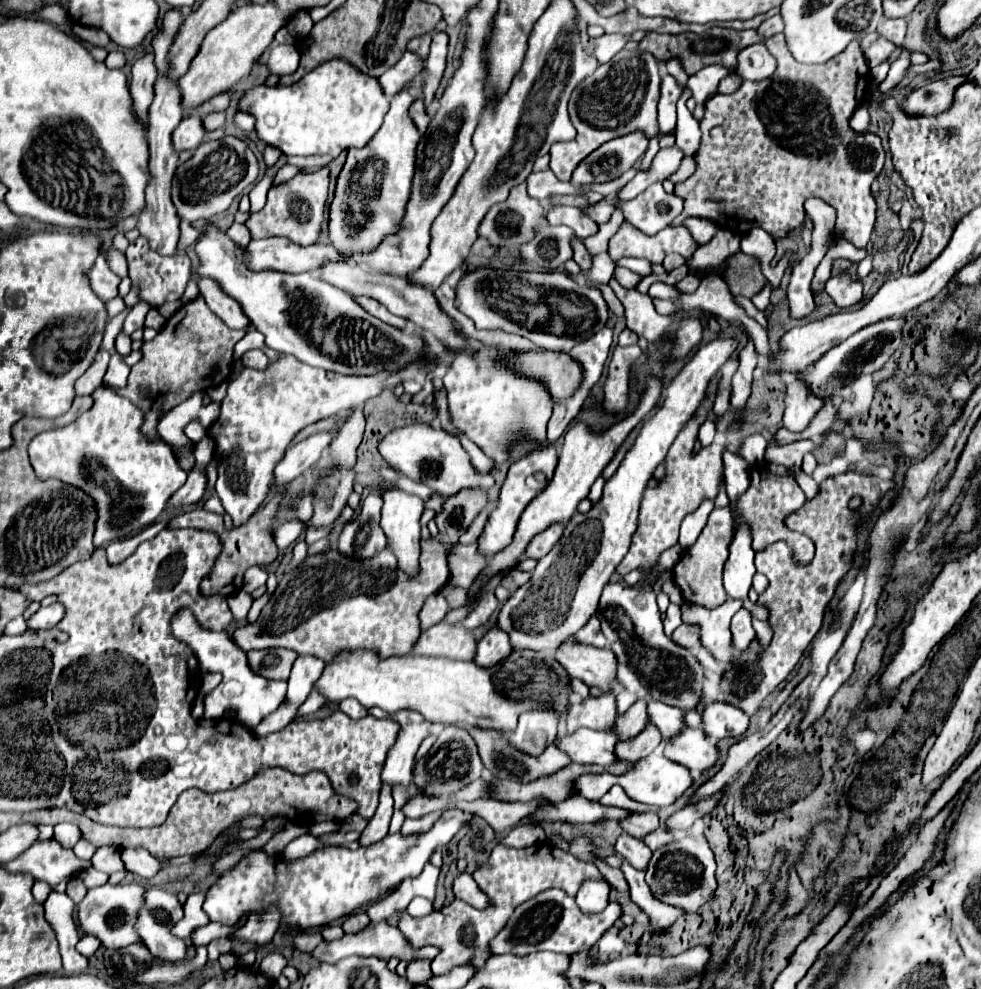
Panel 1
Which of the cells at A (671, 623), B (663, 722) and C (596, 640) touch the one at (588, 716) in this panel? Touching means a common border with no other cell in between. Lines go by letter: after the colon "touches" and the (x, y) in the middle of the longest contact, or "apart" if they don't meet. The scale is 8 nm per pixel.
A: apart
B: apart
C: apart

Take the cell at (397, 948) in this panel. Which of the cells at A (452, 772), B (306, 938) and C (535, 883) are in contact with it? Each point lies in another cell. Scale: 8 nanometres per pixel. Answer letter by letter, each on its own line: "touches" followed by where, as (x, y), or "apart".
A: apart
B: touches (316, 947)
C: touches (418, 947)

